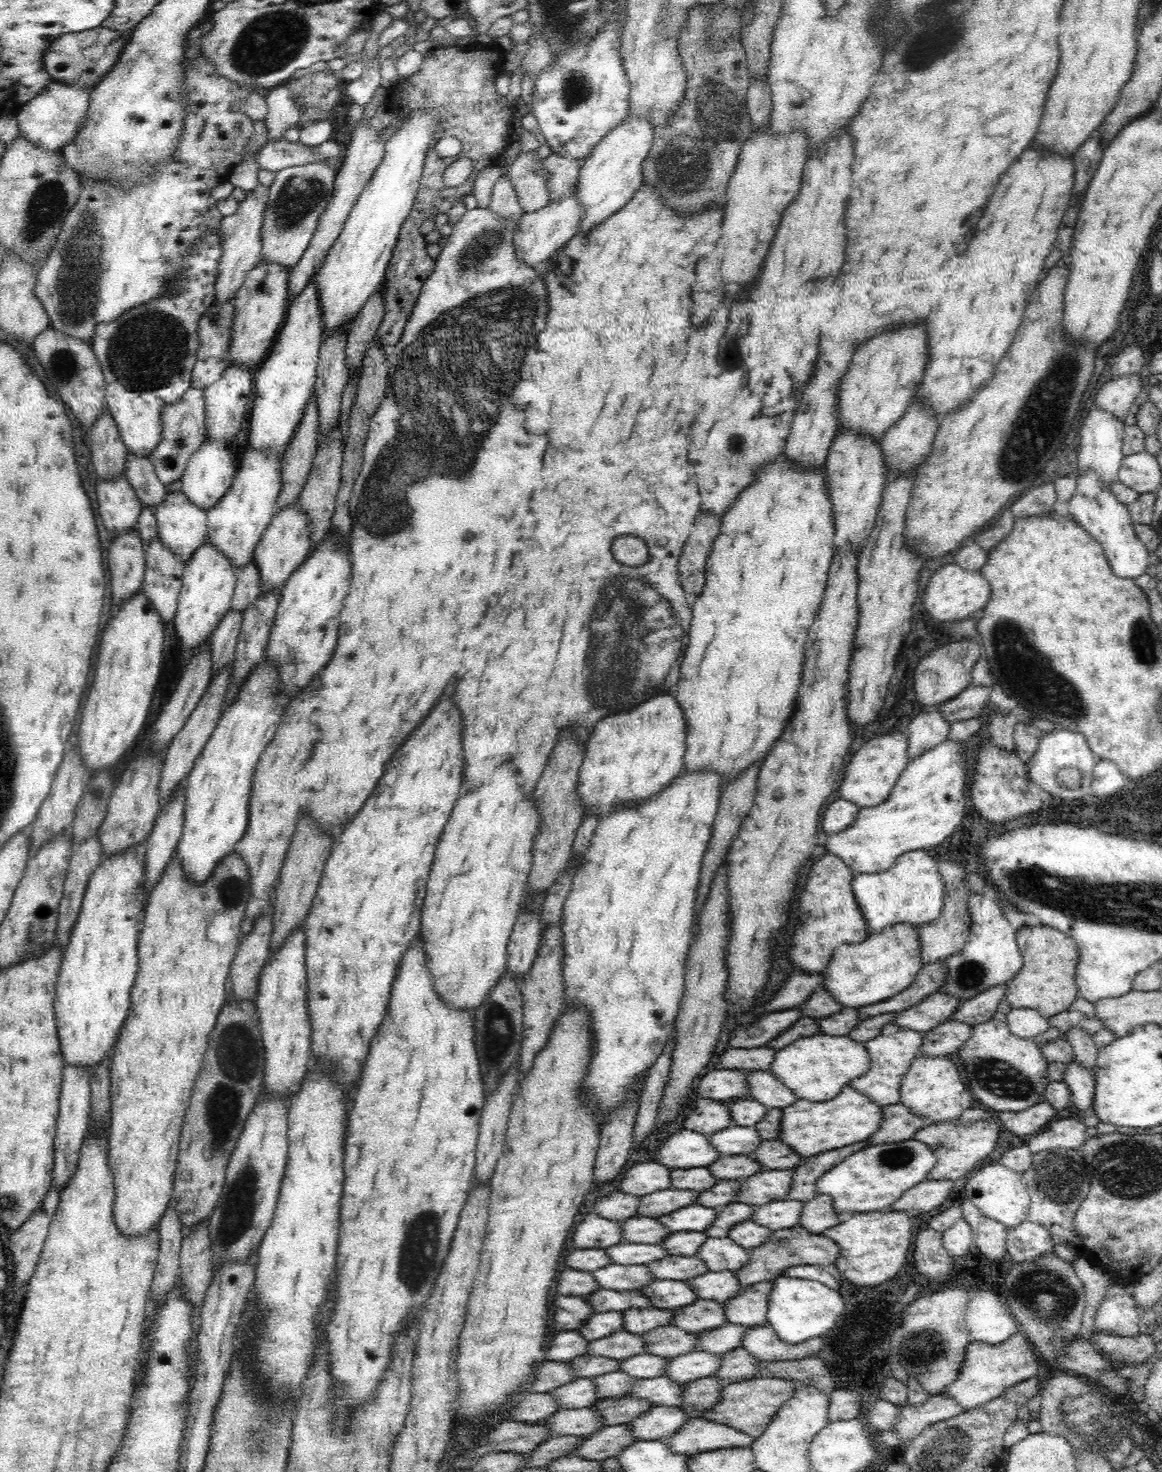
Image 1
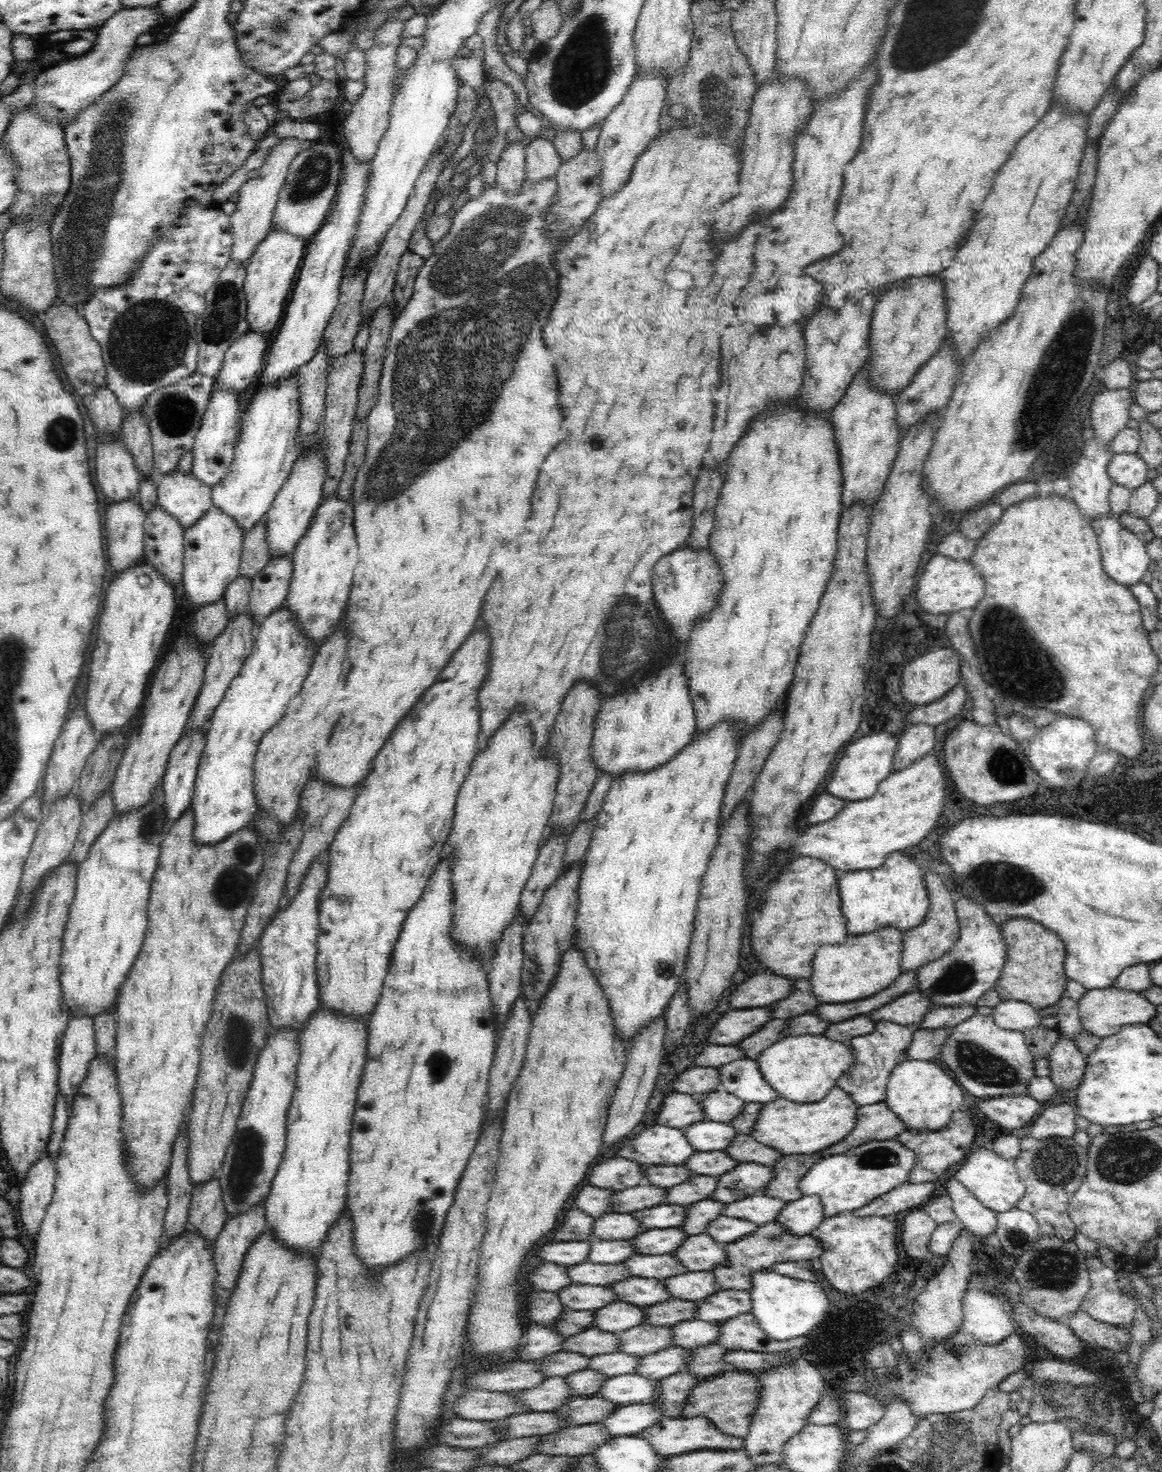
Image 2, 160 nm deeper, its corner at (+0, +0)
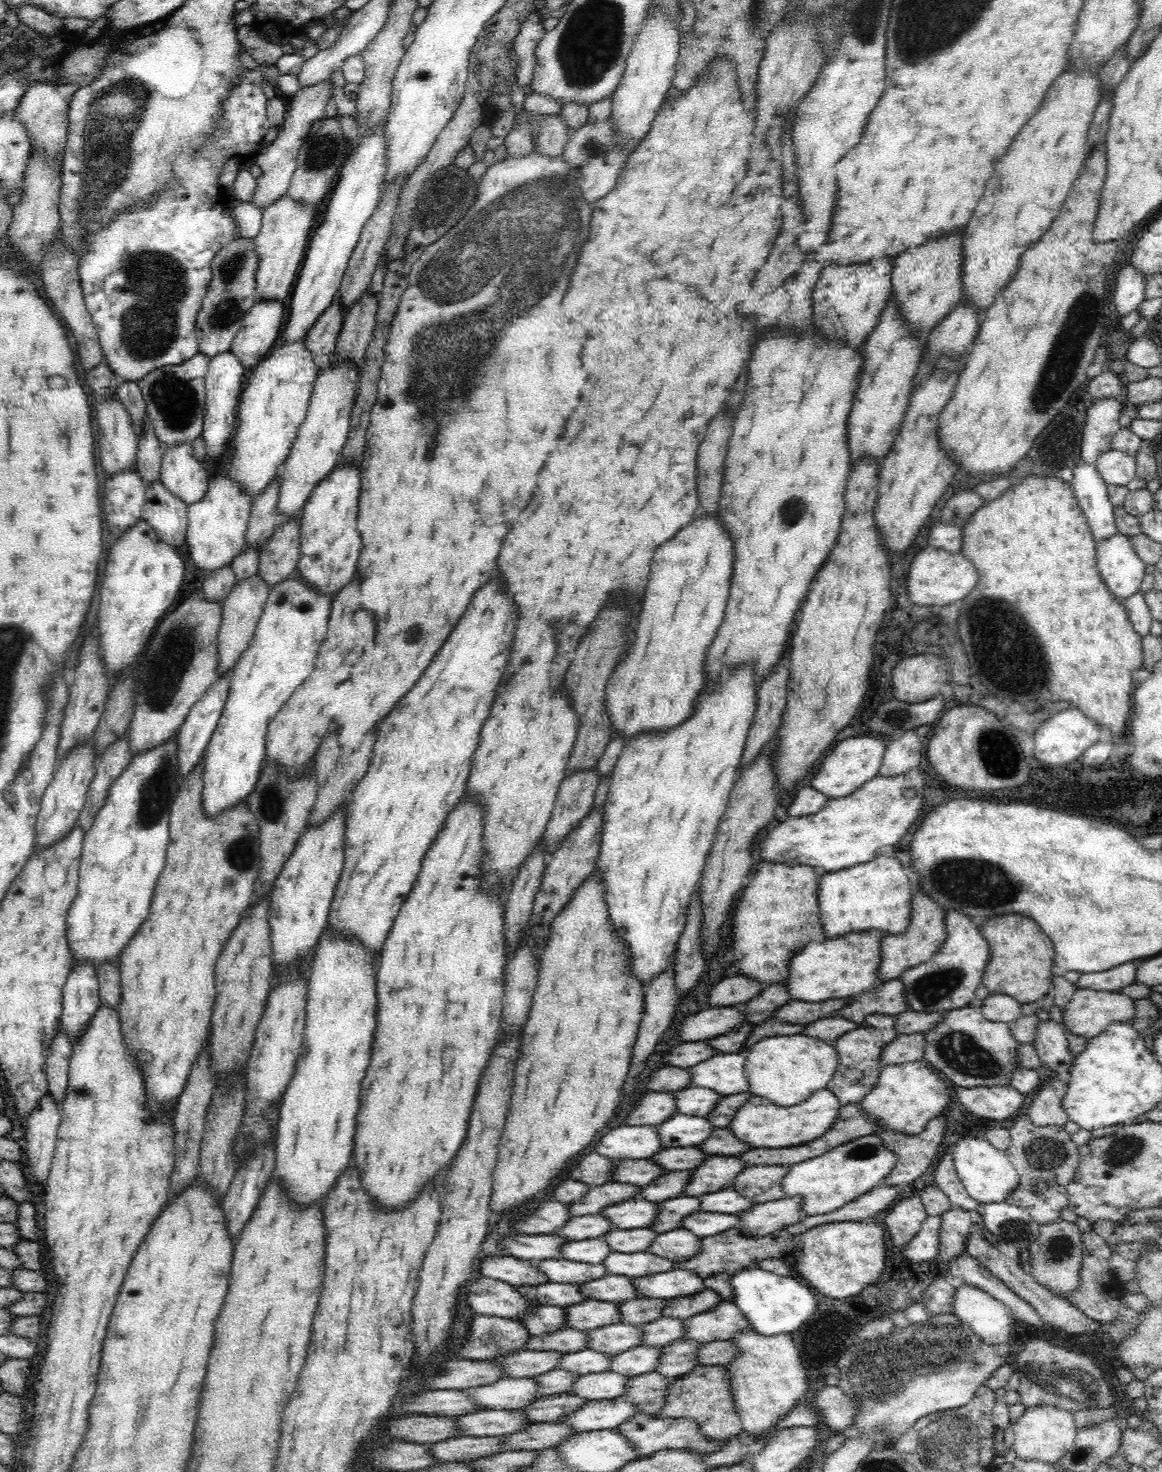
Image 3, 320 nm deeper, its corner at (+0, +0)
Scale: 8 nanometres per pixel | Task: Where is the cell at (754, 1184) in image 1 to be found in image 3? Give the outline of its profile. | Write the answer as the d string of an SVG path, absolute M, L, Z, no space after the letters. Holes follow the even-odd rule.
M708 1155L702 1164L689 1170L689 1181L682 1194L701 1197L702 1194L731 1188L733 1180L747 1166L736 1156Z

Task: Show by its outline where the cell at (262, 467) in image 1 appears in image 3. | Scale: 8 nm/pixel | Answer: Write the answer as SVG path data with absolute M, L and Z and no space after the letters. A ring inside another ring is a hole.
M305 338L292 344L275 345L252 369L254 376L241 392L232 460L226 472L254 500L274 478L279 478L282 464L308 412L317 369Z

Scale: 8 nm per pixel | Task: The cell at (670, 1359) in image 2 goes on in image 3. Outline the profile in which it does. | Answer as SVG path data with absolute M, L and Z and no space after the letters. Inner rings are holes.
M634 1346L622 1354L612 1355L610 1371L627 1377L656 1371L660 1364L661 1347Z

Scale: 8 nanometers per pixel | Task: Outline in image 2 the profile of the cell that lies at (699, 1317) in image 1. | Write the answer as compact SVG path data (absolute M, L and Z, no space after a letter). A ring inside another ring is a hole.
M672 1297L666 1302L642 1307L642 1313L644 1313L644 1323L649 1323L656 1327L672 1328L682 1320L696 1320L698 1304Z

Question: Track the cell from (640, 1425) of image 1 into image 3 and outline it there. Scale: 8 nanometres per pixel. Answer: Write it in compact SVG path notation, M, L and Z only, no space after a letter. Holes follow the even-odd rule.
M626 1398L608 1400L587 1400L582 1408L559 1422L568 1425L576 1433L594 1432L594 1430L618 1430L629 1418L640 1413L635 1404Z

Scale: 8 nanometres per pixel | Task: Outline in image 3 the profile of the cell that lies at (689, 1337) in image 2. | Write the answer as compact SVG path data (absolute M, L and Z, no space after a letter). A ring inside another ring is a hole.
M673 1317L656 1318L650 1324L642 1324L642 1345L661 1347L670 1341L684 1338L684 1321Z

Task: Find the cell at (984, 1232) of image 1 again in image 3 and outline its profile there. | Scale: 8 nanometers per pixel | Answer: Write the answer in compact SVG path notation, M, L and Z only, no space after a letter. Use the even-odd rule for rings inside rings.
M952 1145L943 1146L944 1154L938 1162L933 1173L933 1182L942 1189L950 1199L950 1202L960 1209L982 1213L983 1204L974 1200L965 1189L962 1181L958 1178L954 1163Z

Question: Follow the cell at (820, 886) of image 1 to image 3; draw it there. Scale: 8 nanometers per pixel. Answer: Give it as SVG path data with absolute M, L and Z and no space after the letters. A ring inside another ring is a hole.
M761 861L754 867L748 884L733 906L728 925L730 947L724 948L722 961L728 972L738 972L746 978L771 985L788 978L788 963L810 942L822 942L827 938L821 928L821 912L817 901L819 876L812 866L786 866L779 862Z

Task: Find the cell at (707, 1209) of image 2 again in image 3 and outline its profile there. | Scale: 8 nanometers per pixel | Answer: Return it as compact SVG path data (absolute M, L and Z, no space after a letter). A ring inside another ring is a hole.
M675 1196L657 1203L657 1215L651 1222L651 1228L657 1234L662 1234L682 1226L682 1220L693 1212L700 1210L698 1197Z

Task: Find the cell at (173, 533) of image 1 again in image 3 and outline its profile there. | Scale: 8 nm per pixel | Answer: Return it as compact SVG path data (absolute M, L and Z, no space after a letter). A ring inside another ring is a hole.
M190 441L163 449L159 480L188 506L198 502L210 484L208 472L192 453Z

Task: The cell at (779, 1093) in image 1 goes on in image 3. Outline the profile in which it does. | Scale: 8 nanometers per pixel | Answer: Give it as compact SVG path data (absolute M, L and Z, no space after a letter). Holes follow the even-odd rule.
M745 1052L712 1055L708 1060L687 1068L692 1087L712 1089L726 1096L748 1093L750 1085L745 1075L745 1060Z

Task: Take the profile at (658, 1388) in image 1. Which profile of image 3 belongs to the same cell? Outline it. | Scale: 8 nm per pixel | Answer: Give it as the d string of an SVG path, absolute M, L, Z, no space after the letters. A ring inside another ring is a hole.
M604 1371L580 1375L573 1382L572 1394L585 1400L608 1400L622 1397L627 1376Z

